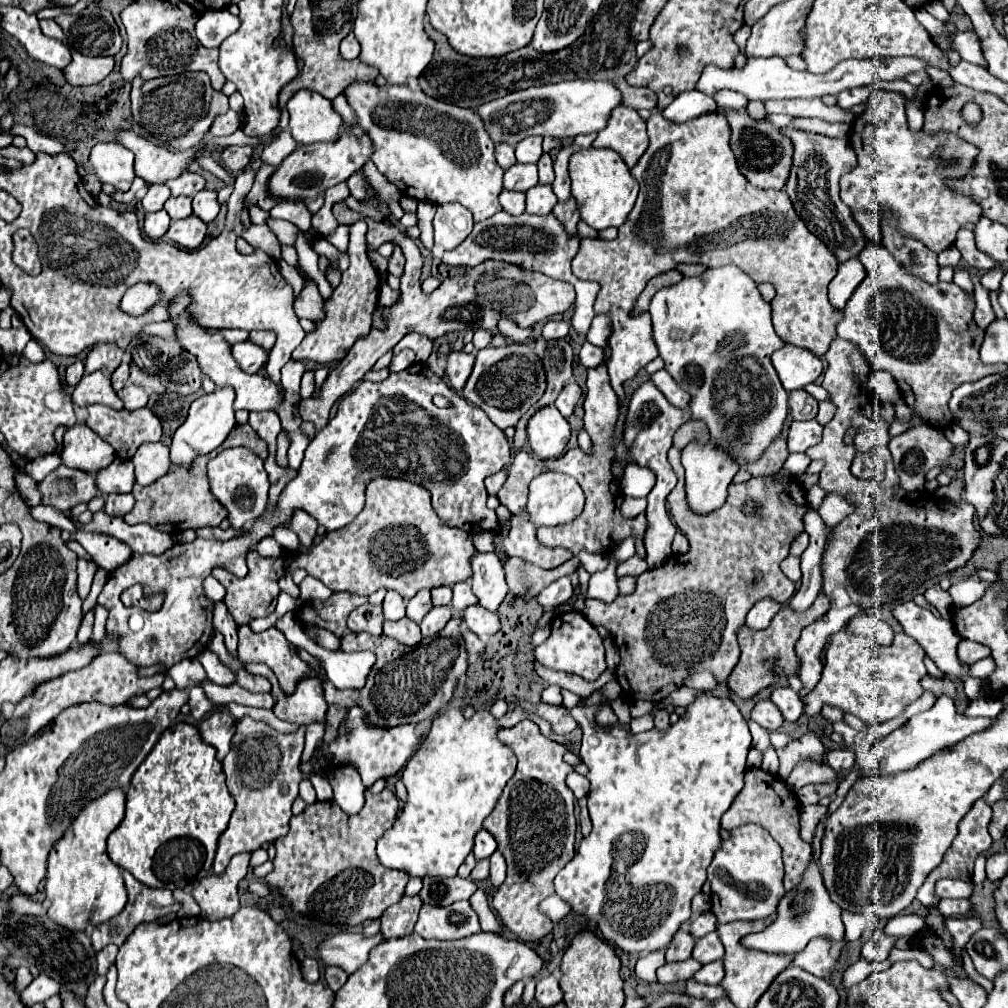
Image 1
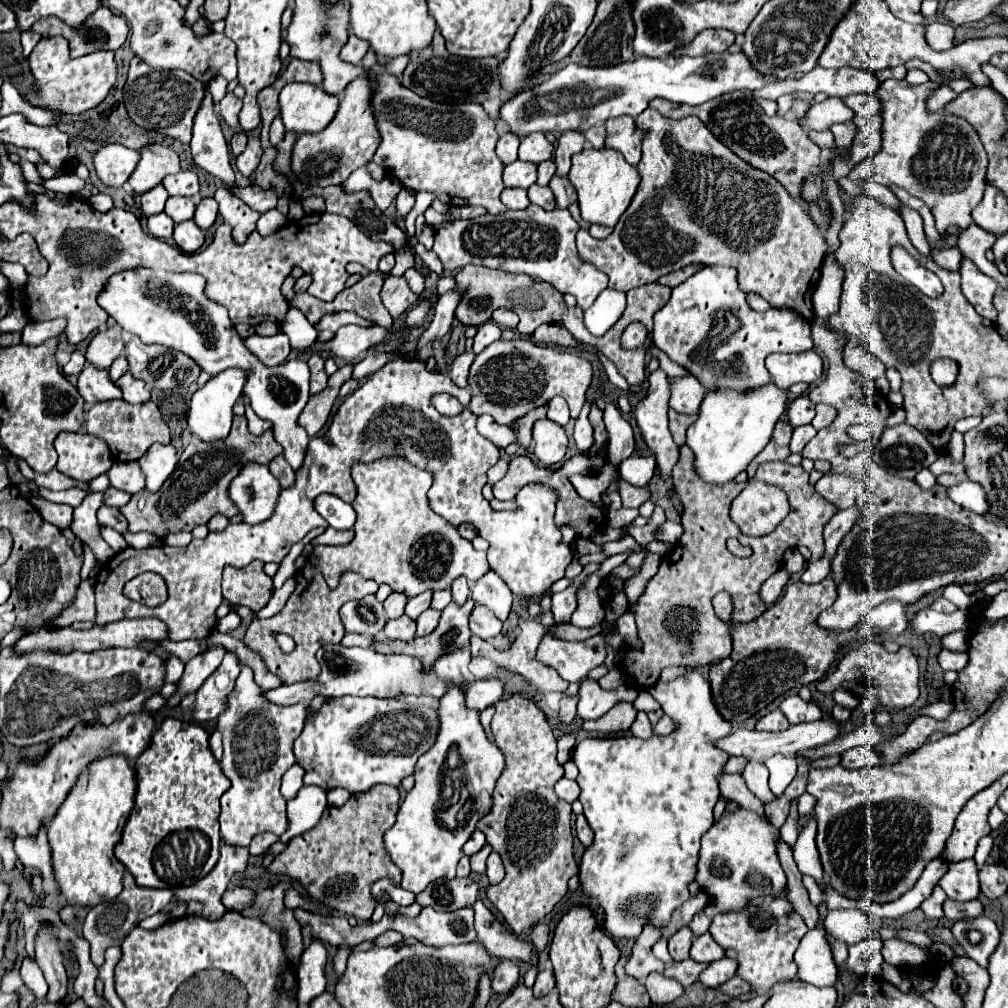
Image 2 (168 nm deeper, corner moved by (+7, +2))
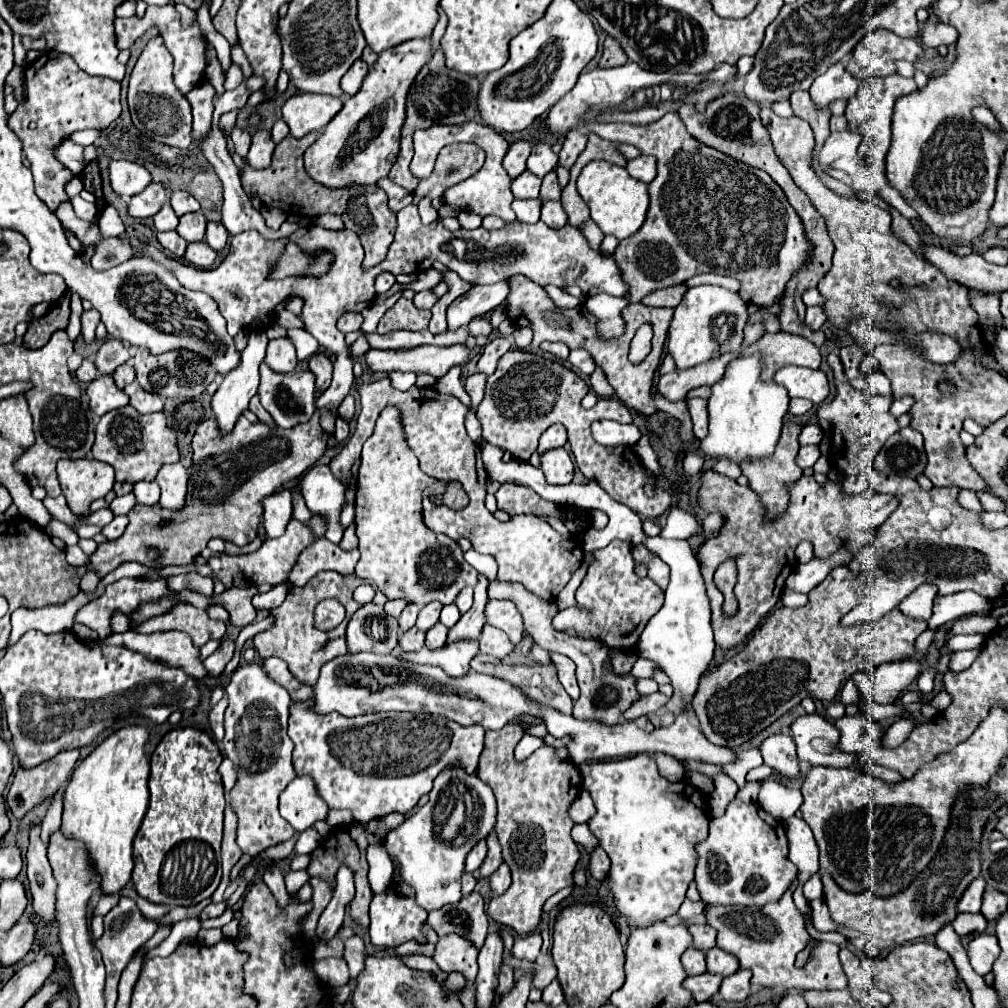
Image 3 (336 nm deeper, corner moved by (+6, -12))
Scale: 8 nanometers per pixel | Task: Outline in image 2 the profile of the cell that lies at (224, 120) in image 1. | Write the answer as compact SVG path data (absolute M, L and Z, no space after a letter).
M214 77L214 81L210 81L210 93L214 97L214 103L218 105L226 93L226 87L228 87L228 81L224 77Z

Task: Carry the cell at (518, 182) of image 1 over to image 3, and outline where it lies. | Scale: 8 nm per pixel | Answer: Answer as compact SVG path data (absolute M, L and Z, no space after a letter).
M525 171L517 179L513 179L511 193L515 199L535 199L539 197L539 187L541 187L541 179Z

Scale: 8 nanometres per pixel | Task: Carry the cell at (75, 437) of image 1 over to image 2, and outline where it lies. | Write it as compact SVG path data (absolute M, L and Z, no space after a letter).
M60 433L54 447L58 451L56 469L84 483L108 473L114 465L108 445L88 433Z

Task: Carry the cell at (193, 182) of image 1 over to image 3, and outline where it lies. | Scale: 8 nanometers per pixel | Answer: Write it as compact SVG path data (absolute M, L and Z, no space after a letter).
M173 191L171 193L171 207L177 215L185 215L185 213L191 213L191 211L199 211L201 205L199 201L189 193L189 191Z

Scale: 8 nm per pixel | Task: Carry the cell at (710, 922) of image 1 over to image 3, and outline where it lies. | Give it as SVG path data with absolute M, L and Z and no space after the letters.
M707 923L689 925L689 933L691 933L691 937L693 937L693 947L695 947L695 949L709 951L711 947L715 947L717 931L715 931L713 927L709 927Z

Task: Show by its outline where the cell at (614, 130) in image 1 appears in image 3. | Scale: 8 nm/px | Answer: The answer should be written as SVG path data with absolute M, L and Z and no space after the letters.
M639 155L637 159L631 159L627 161L625 165L627 173L643 183L651 183L655 179L655 157L645 157L645 155Z

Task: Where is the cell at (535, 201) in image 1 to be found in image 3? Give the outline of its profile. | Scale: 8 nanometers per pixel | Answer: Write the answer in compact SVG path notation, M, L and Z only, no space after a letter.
M543 201L541 205L541 221L553 229L559 229L567 223L567 215L561 209L559 201Z

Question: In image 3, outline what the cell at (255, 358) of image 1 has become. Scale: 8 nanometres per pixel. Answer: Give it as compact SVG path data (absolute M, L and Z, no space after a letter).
M285 337L269 341L267 353L265 353L265 363L277 373L291 373L297 367L293 343Z

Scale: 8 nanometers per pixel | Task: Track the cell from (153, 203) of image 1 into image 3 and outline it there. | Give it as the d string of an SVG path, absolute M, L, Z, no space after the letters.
M165 203L165 205L161 207L161 211L153 215L153 223L155 223L155 229L157 229L157 231L171 231L171 229L177 229L179 217L177 217L175 211L171 209L171 205Z

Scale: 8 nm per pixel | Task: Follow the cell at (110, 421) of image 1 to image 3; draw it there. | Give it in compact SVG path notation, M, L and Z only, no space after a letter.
M131 405L105 413L95 427L95 445L91 455L103 463L113 465L115 481L153 481L163 463L177 463L177 437L167 427L165 413L141 415Z

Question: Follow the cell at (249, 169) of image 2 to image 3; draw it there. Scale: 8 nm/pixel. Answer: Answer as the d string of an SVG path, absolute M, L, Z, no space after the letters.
M257 131L253 135L253 143L251 143L251 149L247 153L247 163L253 169L265 169L271 163L273 149L275 149L275 143L271 139L271 133L269 131Z

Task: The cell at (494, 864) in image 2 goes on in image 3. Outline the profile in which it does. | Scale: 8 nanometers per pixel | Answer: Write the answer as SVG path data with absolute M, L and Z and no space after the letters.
M503 863L489 879L491 879L491 891L493 891L493 895L505 893L505 891L509 889L509 885L511 885L511 873L509 873L509 867Z

